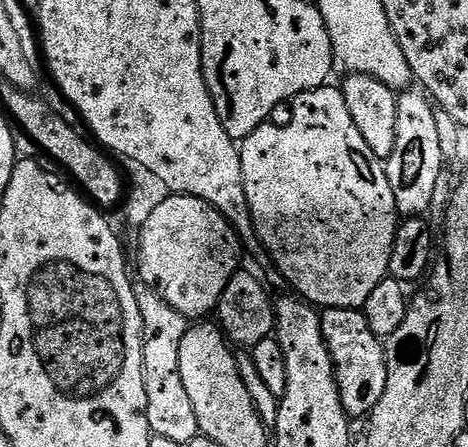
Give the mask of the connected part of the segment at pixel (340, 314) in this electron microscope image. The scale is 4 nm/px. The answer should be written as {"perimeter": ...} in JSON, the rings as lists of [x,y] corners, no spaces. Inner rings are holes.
{"perimeter":[[[327,308],[321,312],[323,338],[333,359],[333,369],[337,371],[337,385],[345,412],[350,418],[368,417],[373,408],[383,398],[387,386],[387,362],[382,337],[376,336],[367,326],[364,311],[356,308]]]}

